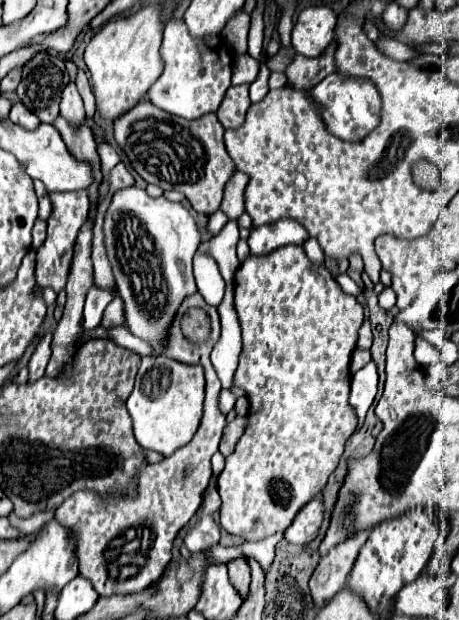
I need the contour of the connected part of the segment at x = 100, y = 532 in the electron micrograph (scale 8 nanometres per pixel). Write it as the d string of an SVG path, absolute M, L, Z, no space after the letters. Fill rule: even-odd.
M196 293L196 295L188 297L188 299L182 303L182 307L180 307L180 311L178 311L178 315L176 315L176 319L174 319L174 323L172 323L172 327L170 327L170 335L168 335L168 349L164 351L164 355L166 355L166 357L172 357L172 359L176 359L176 361L180 361L180 363L188 363L188 365L202 365L202 367L204 367L204 373L206 373L206 401L204 401L204 417L202 417L202 425L200 425L198 433L192 437L192 441L190 441L188 445L184 445L184 447L176 449L176 453L174 453L174 455L170 455L170 457L162 459L160 463L146 465L146 469L138 473L138 477L136 477L136 497L134 497L134 499L130 499L130 497L114 497L114 495L110 495L108 499L104 499L102 495L92 493L92 491L78 491L78 493L70 495L70 497L68 497L68 499L66 499L66 501L64 501L64 503L56 509L56 519L58 519L64 527L72 529L72 533L76 533L76 537L74 537L74 539L76 539L76 555L78 555L78 559L80 559L80 577L88 579L100 597L108 597L108 595L114 595L114 593L122 593L122 595L124 595L124 593L140 593L140 591L144 591L146 587L150 587L154 581L158 581L158 579L162 577L162 573L166 571L168 563L172 561L172 543L174 543L174 539L176 539L178 531L180 531L182 527L186 527L186 525L188 525L188 521L192 519L192 515L198 511L198 507L200 507L200 503L202 503L202 495L204 495L204 491L206 491L206 487L208 487L208 481L210 481L210 477L212 477L210 457L218 451L218 443L220 443L222 431L224 431L224 427L226 427L226 415L222 415L222 413L220 413L220 407L218 407L218 397L220 397L220 389L222 389L222 387L220 387L220 381L218 381L218 377L216 377L216 371L214 371L214 367L212 367L212 363L210 363L210 353L212 353L212 347L216 345L216 341L218 341L218 339L220 339L220 319L218 319L218 311L216 311L216 307L206 305L200 293ZM192 307L200 307L200 309L204 309L204 311L208 313L208 317L210 317L210 339L208 339L206 343L202 343L202 345L196 345L196 343L188 341L188 339L182 335L182 331L180 331L180 313L186 313L186 311L188 311L188 309L192 309Z

